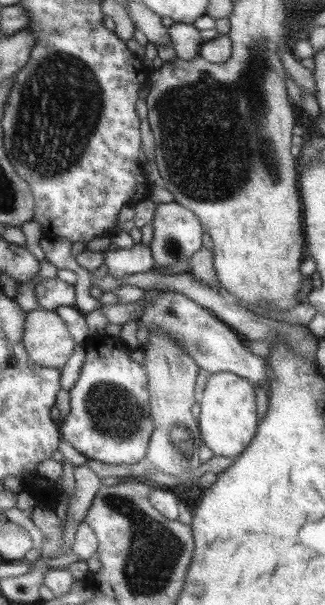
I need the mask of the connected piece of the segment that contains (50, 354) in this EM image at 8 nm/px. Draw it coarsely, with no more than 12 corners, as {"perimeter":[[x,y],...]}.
{"perimeter":[[53,311],[26,313],[20,343],[59,371],[77,345]]}

